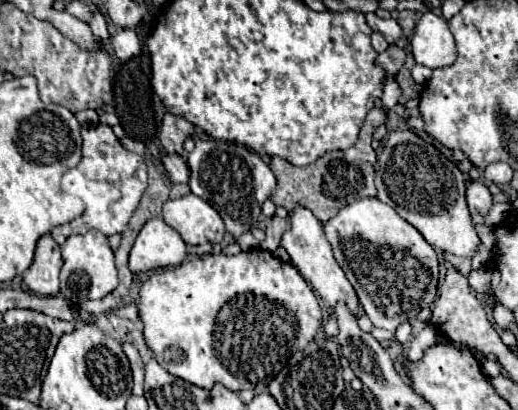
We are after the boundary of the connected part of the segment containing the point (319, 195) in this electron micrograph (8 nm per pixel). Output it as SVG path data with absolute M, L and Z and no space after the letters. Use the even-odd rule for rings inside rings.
M373 108L367 114L367 120L365 120L361 134L359 134L359 140L351 148L339 150L339 152L329 152L323 158L319 158L317 162L303 166L303 168L295 168L293 164L289 164L287 160L283 160L279 156L271 158L269 168L273 170L277 179L277 186L271 199L277 207L285 207L288 210L288 215L281 220L283 222L281 226L273 226L273 224L267 226L267 238L261 242L263 250L275 252L279 248L279 238L285 232L285 226L289 226L289 218L295 206L307 206L313 210L313 214L321 222L327 222L343 208L343 202L351 204L351 202L361 200L361 198L377 196L377 190L373 184L373 180L375 180L373 164L377 162L377 158L375 158L375 150L371 148L371 138L373 138L373 132L385 122L387 122L387 108Z

